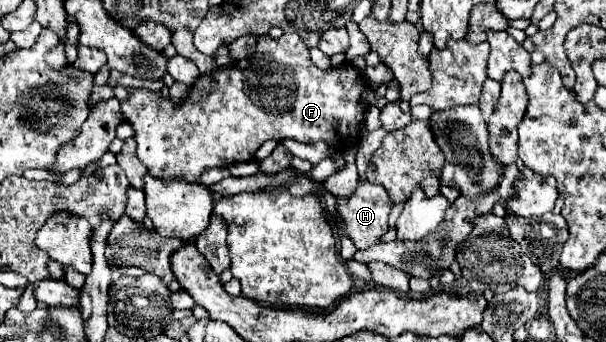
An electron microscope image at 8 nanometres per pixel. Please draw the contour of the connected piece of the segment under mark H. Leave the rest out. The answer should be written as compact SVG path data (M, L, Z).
M361 181L349 197L337 199L337 219L357 249L369 249L387 233L391 199L381 185Z

